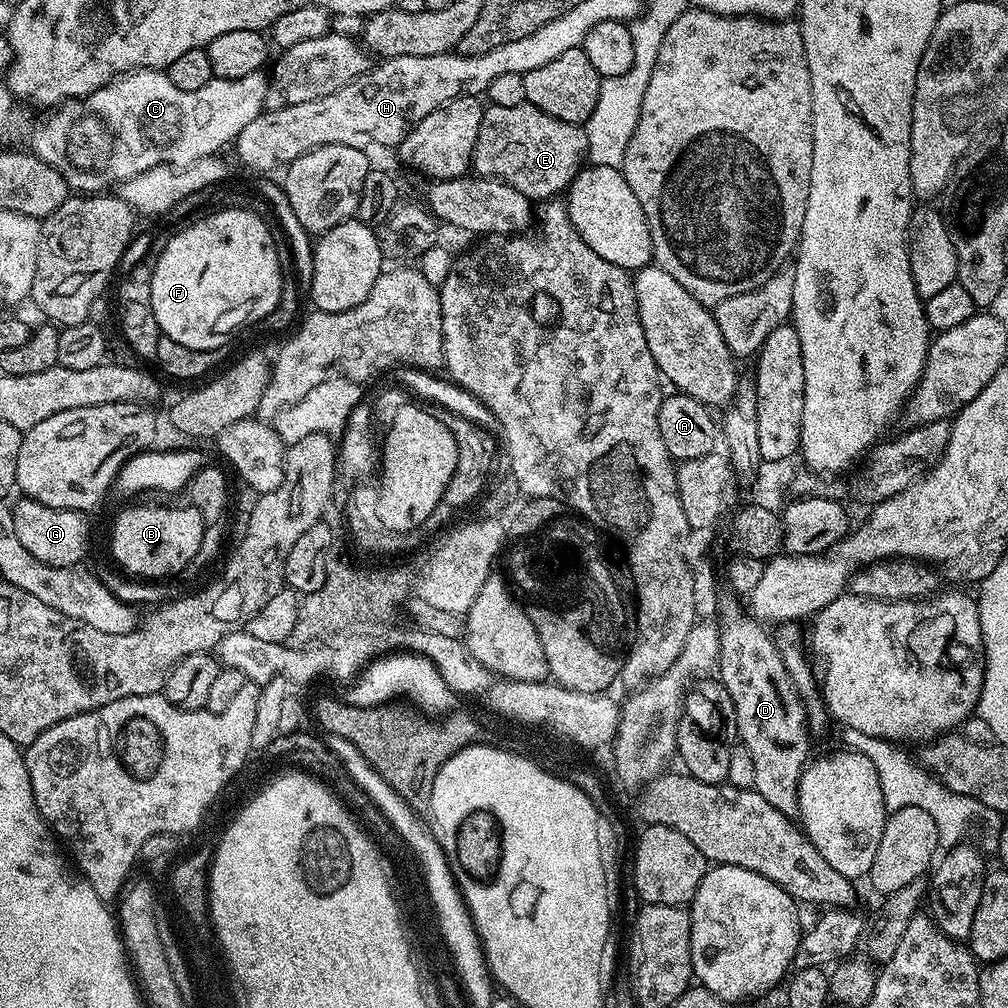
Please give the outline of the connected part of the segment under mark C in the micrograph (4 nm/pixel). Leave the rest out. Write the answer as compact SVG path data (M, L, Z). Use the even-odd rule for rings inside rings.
M137 68L135 72L125 72L123 76L117 76L105 88L94 90L90 95L78 100L65 100L55 110L49 111L47 113L48 120L33 126L32 133L28 136L29 145L27 144L27 147L33 156L36 156L42 162L46 162L46 166L54 166L54 170L61 172L64 181L68 183L68 187L73 193L100 194L111 189L108 187L112 183L115 185L117 182L129 180L151 168L187 166L203 156L217 155L221 151L219 148L224 148L227 144L229 147L235 141L236 135L242 130L246 130L246 126L250 122L254 122L254 118L258 118L265 111L264 99L267 89L268 76L263 71L246 74L246 78L234 78L233 80L217 80L214 78L210 82L206 82L206 86L202 86L202 90L178 90L178 86L174 86L174 82L170 82L167 71L154 68Z

